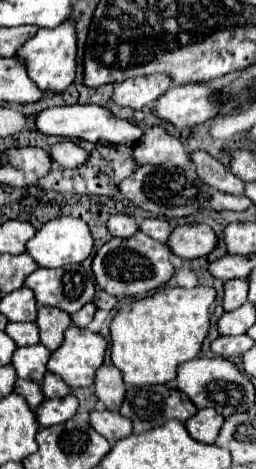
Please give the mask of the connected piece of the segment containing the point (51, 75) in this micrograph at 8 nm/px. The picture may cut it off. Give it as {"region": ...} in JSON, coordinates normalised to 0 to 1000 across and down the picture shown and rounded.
{"region":[[[246,47],[223,60],[160,60],[121,85],[105,85],[74,102],[66,119],[98,128],[113,162],[160,192],[207,200],[246,196],[285,179],[301,154],[301,64],[277,47]]]}

